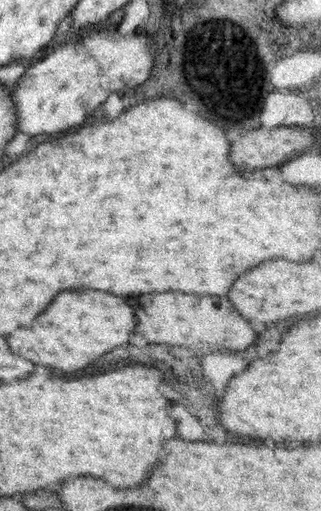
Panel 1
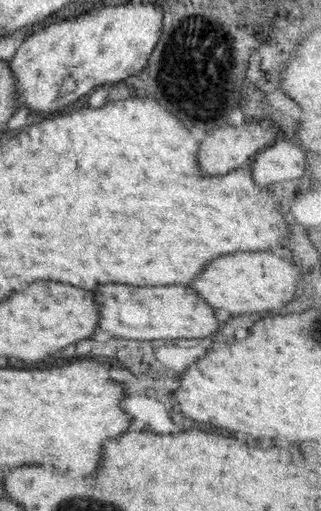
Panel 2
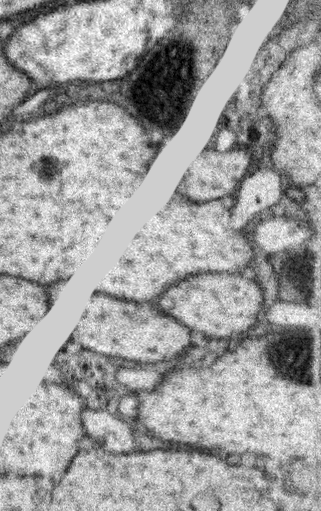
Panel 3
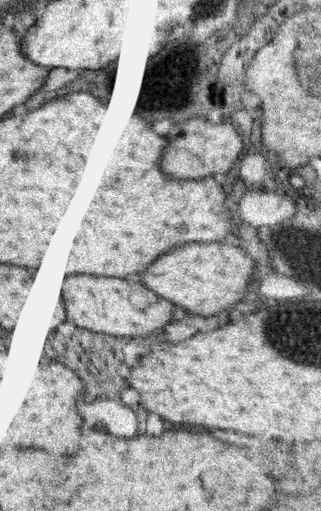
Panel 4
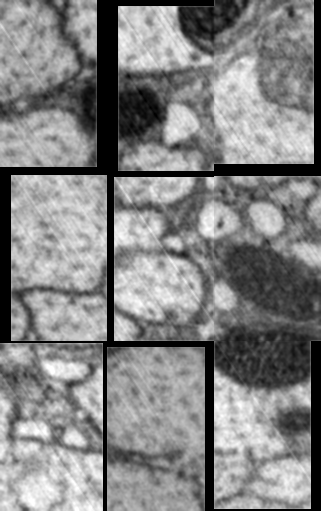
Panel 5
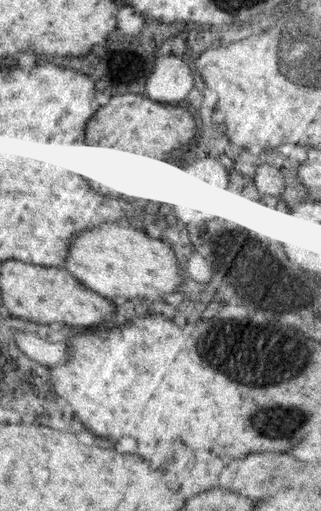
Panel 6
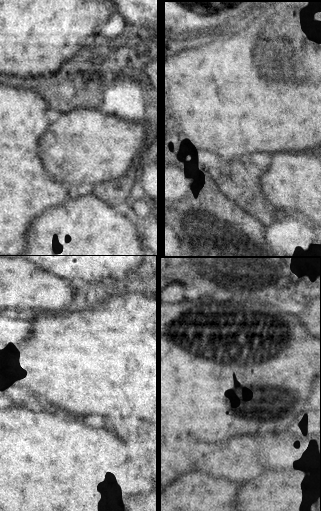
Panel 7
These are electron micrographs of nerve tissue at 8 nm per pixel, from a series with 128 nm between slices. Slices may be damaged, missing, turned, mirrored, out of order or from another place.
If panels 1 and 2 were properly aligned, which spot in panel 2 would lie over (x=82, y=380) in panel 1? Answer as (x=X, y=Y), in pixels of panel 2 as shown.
(x=62, y=375)

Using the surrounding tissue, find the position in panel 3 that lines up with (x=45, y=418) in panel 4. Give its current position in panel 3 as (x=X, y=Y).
(x=28, y=434)

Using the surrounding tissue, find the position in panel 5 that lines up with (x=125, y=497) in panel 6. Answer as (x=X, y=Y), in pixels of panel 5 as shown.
(x=121, y=504)

